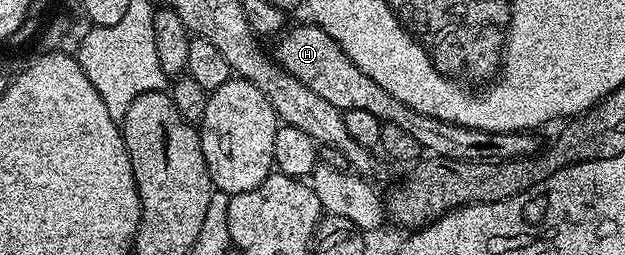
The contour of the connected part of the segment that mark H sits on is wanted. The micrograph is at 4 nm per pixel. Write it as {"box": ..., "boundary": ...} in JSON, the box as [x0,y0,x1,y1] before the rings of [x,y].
{"box":[273,22,541,162],"boundary":[[[306,22],[307,24],[299,24],[288,27],[286,31],[278,37],[279,45],[273,51],[273,59],[279,67],[284,68],[289,74],[293,74],[293,78],[297,78],[297,82],[305,82],[305,86],[309,86],[309,90],[313,90],[313,94],[317,94],[321,98],[325,98],[325,102],[333,102],[333,106],[337,106],[340,110],[369,110],[369,114],[373,114],[373,118],[377,118],[380,124],[392,124],[405,130],[410,136],[419,143],[420,149],[424,153],[430,154],[432,157],[441,160],[456,160],[457,162],[509,162],[517,158],[529,158],[537,156],[541,151],[541,143],[534,131],[529,132],[490,132],[489,130],[477,130],[476,128],[466,128],[465,126],[457,126],[450,124],[439,118],[433,118],[429,114],[421,114],[421,110],[413,110],[409,106],[405,106],[405,102],[393,98],[393,94],[389,94],[389,90],[377,86],[377,82],[373,82],[373,78],[369,78],[369,74],[365,74],[365,70],[361,70],[361,66],[357,66],[347,57],[345,50],[341,50],[341,46],[337,46],[337,42],[333,42],[333,38],[329,38],[329,34],[325,34],[325,30],[321,30],[318,24],[314,22]]]}

